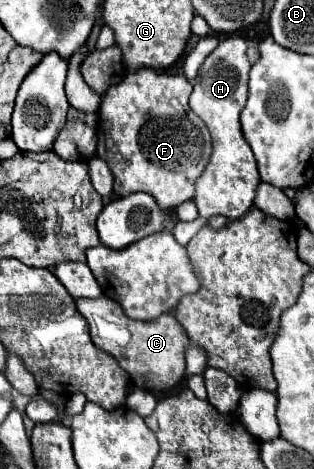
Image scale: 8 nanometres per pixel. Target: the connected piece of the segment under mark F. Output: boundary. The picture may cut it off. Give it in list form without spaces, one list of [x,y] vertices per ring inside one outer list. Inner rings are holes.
[[[139,69],[107,89],[99,109],[97,157],[111,169],[117,197],[137,191],[151,193],[163,211],[193,199],[195,181],[211,157],[211,137],[205,123],[187,105],[191,91],[193,85],[183,75],[167,75],[155,69]],[[171,97],[179,99],[181,113],[167,103]]]

